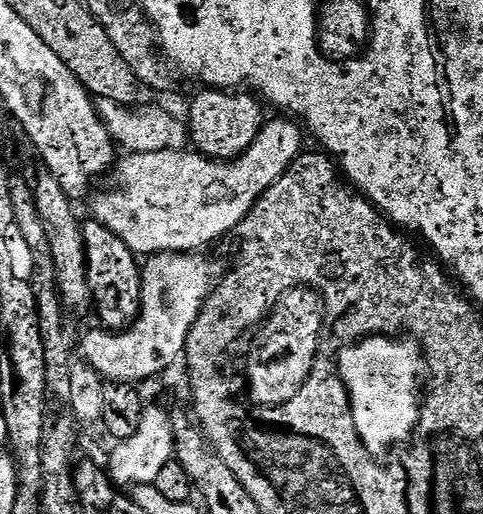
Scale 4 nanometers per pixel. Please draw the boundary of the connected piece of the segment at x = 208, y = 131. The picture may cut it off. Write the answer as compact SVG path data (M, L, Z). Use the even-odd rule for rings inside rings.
M215 88L200 91L191 102L191 115L185 118L190 145L200 154L218 160L227 160L246 151L265 123L264 103L251 92L220 92Z

